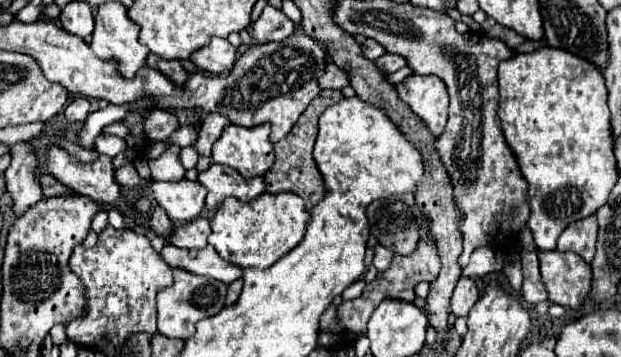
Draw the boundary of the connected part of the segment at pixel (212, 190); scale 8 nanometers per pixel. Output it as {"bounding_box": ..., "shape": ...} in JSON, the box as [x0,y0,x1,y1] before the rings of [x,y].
{"bounding_box":[197,163,265,209],"shape":[[[215,163],[207,171],[201,171],[197,181],[207,187],[207,209],[219,207],[227,197],[235,197],[239,201],[253,201],[259,193],[265,191],[265,183],[261,177],[243,179],[235,169]]]}

